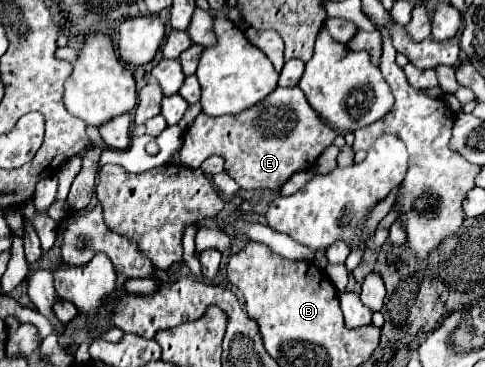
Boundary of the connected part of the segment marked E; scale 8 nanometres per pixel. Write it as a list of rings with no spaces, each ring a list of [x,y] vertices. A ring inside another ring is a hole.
[[[277,86],[265,100],[241,114],[213,118],[201,112],[185,132],[179,158],[183,166],[199,168],[203,158],[219,154],[225,160],[225,172],[243,190],[279,190],[297,170],[313,168],[319,154],[331,146],[335,136],[335,130],[321,120],[297,86]]]

